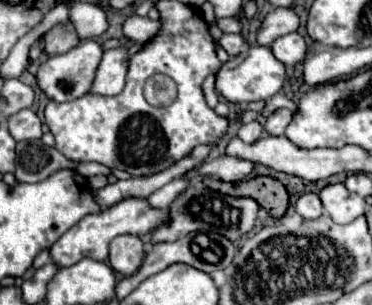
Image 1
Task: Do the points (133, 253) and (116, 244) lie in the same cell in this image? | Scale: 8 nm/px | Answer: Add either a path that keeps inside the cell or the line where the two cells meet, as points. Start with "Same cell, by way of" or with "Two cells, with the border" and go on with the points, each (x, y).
Same cell, by way of (124, 248)

